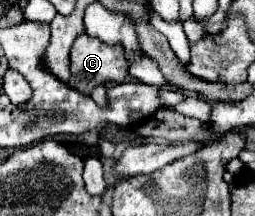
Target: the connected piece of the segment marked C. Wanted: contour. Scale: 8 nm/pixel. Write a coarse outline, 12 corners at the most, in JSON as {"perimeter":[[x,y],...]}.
{"perimeter":[[80,34],[66,86],[90,94],[118,84],[130,62],[122,46]]}

